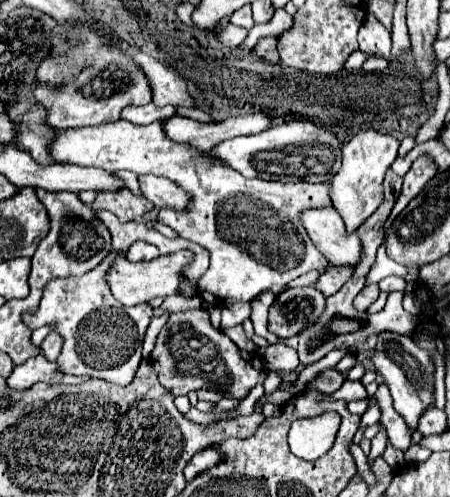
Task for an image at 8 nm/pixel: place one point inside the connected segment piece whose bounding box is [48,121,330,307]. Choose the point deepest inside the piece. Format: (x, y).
(250, 227)

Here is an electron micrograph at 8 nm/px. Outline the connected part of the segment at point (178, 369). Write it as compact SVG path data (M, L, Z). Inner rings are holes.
M186 309L168 317L168 323L158 335L156 351L152 353L152 365L158 371L160 383L174 395L186 395L192 389L208 387L228 399L238 401L244 399L254 385L264 383L268 373L258 353L238 349L222 331L216 331L210 325L208 313L204 309Z

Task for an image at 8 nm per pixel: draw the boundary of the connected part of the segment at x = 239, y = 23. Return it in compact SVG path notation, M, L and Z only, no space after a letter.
M244 5L242 9L238 9L238 11L230 17L230 23L234 23L236 27L252 29L252 9L250 9L250 5Z

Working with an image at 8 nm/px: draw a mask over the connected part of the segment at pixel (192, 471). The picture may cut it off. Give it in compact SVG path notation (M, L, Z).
M210 447L210 449L204 449L204 451L198 451L192 461L186 465L184 469L184 477L186 481L192 481L196 475L200 475L200 471L206 471L210 467L214 467L216 463L222 463L226 457L220 449L216 447Z

